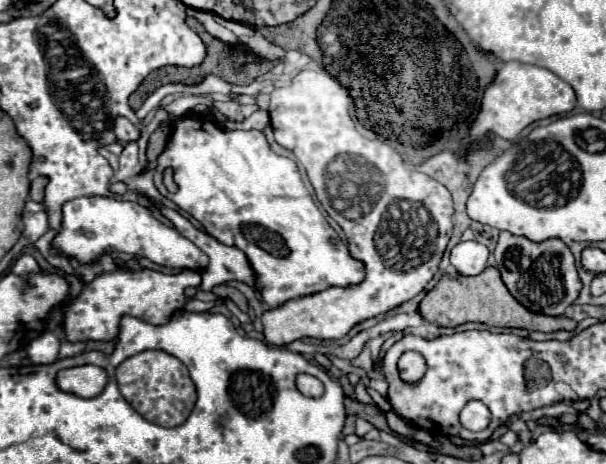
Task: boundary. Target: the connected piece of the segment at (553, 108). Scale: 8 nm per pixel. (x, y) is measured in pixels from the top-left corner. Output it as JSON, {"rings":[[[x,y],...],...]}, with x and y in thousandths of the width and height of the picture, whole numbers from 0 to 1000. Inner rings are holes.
{"rings":[[[856,131],[830,136],[830,144],[820,153],[814,179],[800,192],[797,205],[797,231],[787,256],[774,274],[774,291],[761,304],[764,313],[774,313],[777,304],[794,300],[804,282],[820,287],[830,300],[847,304],[870,269],[889,256],[903,256],[909,248],[939,244],[949,231],[949,196],[939,179],[922,170],[916,157],[886,144],[886,140],[866,140]]]}

